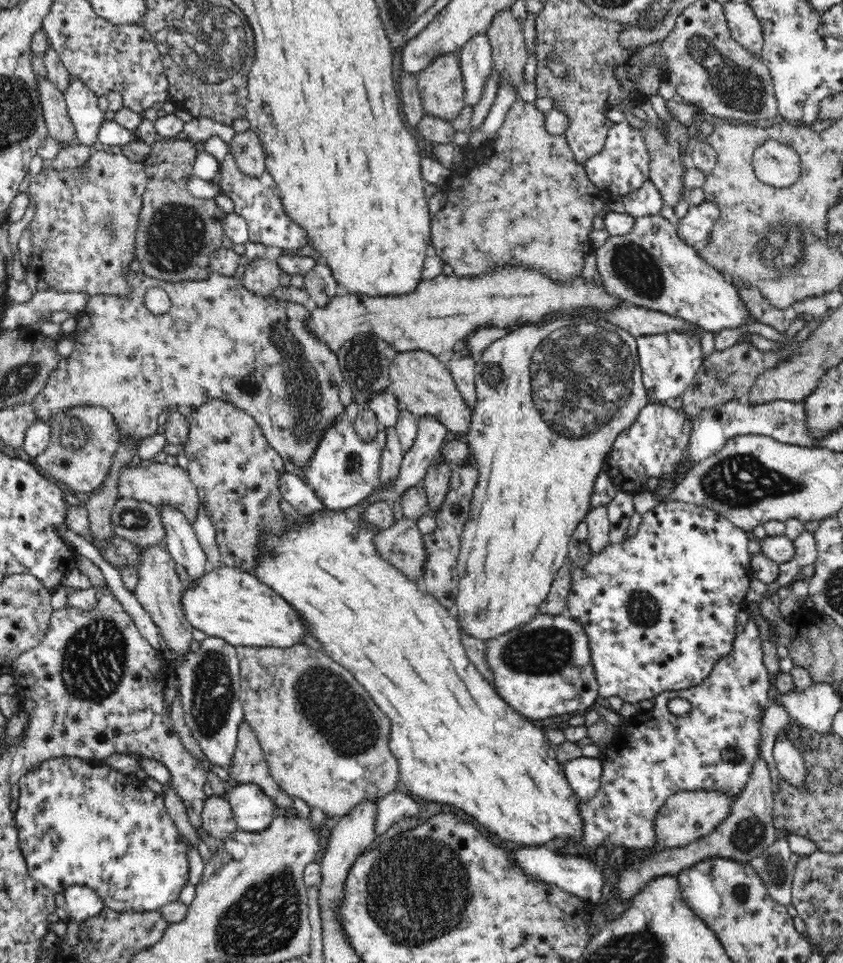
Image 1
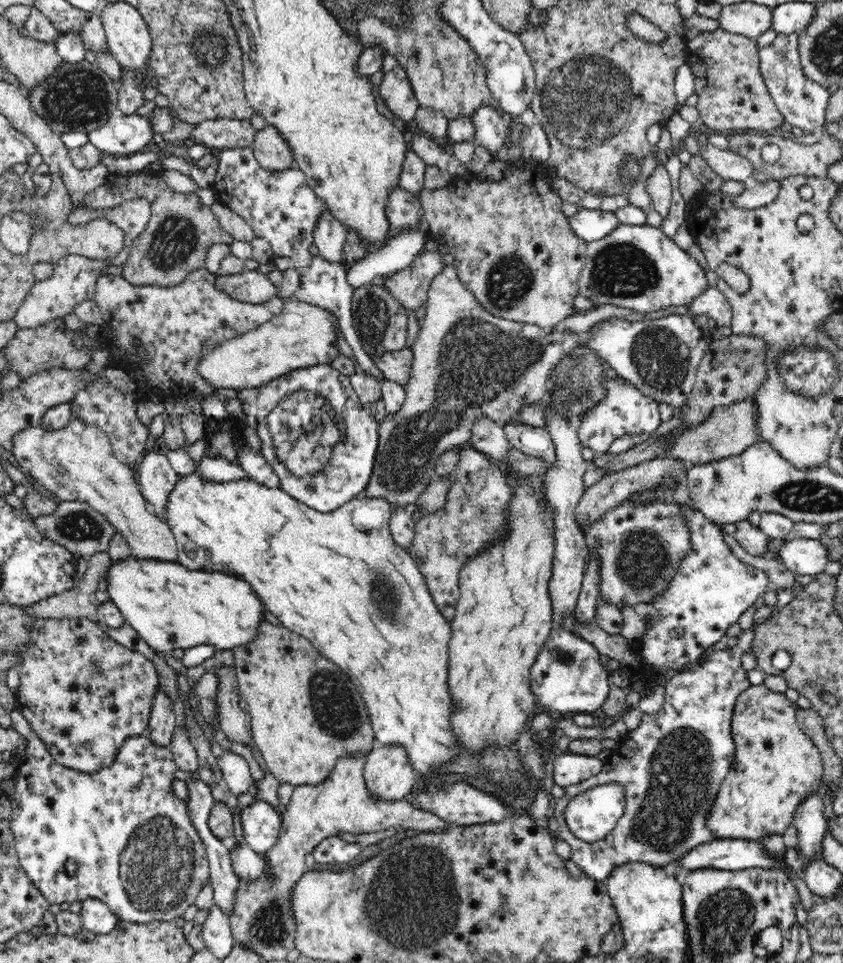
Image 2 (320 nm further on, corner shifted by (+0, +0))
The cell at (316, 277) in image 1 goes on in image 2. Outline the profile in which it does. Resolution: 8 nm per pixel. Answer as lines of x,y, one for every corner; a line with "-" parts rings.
325,209
318,214
314,226
313,242
318,247
319,260
328,263
339,263
342,258
344,242
346,242
347,228
331,213

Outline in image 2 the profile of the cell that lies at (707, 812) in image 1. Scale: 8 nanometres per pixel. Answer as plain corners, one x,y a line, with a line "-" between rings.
763,684
750,685
738,694
730,720
736,752
707,818
708,828
718,839
759,841
772,835
782,836
792,824
797,806
811,796
819,794
824,770
823,758
810,737
800,730
795,712
795,703
785,700
783,693
775,693

